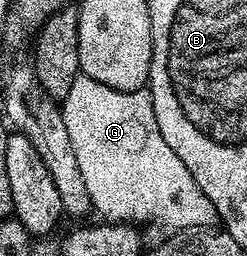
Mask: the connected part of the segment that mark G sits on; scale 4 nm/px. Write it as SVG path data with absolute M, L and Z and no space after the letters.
M81 74L73 82L73 86L69 86L69 94L65 94L65 98L61 101L61 107L65 130L69 130L69 142L73 146L73 154L77 158L77 170L81 170L81 174L85 178L85 187L89 190L91 208L94 211L99 211L103 215L100 217L104 221L132 226L148 224L153 231L160 232L158 235L163 238L173 235L173 233L179 231L181 226L185 228L210 228L220 223L219 216L209 202L209 198L205 198L205 194L197 186L197 182L189 174L189 170L185 170L185 162L181 162L181 158L177 158L177 154L173 154L173 150L169 150L169 142L165 142L165 138L161 138L161 130L157 126L157 114L153 114L153 98L146 87L129 90L128 92L113 90L109 86Z

